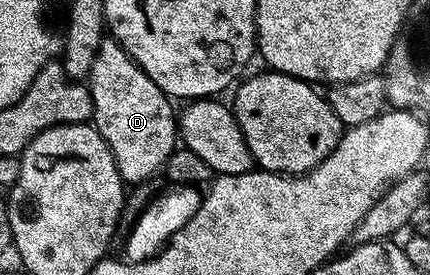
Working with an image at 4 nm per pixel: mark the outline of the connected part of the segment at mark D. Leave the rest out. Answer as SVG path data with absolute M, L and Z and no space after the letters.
M106 36L99 44L87 85L92 93L93 125L111 148L121 178L131 186L152 179L155 176L153 174L164 167L165 162L177 148L179 138L177 114L175 110L174 112L169 110L171 105L169 96L137 66L133 58L112 36Z

